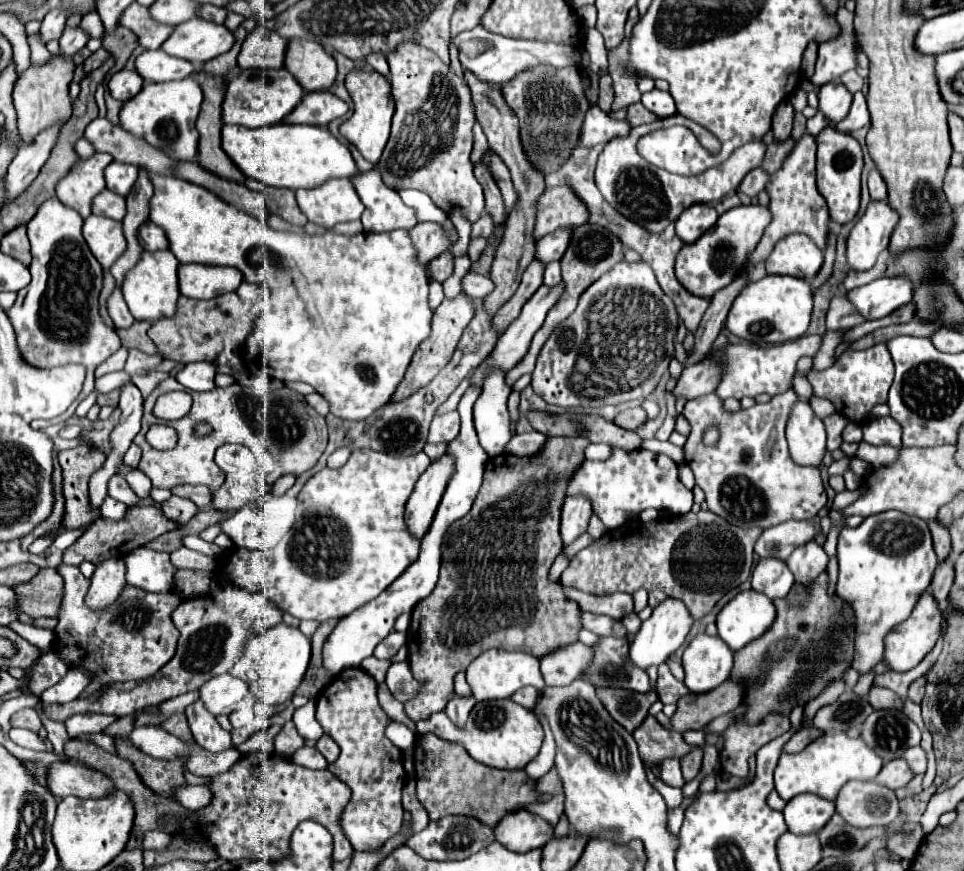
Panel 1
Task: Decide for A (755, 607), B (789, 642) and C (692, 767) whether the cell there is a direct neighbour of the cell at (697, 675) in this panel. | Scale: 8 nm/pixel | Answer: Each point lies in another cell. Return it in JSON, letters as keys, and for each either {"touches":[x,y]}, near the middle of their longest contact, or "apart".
{"A":{"touches":[726,643]},"B":{"touches":[732,665]},"C":"apart"}

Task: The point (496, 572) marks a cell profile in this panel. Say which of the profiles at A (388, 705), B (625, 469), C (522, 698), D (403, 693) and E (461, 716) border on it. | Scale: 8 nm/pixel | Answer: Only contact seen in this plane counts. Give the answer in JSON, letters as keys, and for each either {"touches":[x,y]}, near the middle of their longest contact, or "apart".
{"A":{"touches":[406,714]},"B":{"touches":[570,476]},"C":"apart","D":{"touches":[415,681]},"E":{"touches":[448,702]}}

